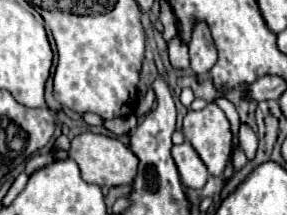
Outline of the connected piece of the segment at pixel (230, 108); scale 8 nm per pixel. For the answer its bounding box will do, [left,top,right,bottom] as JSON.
[215,96,240,153]

